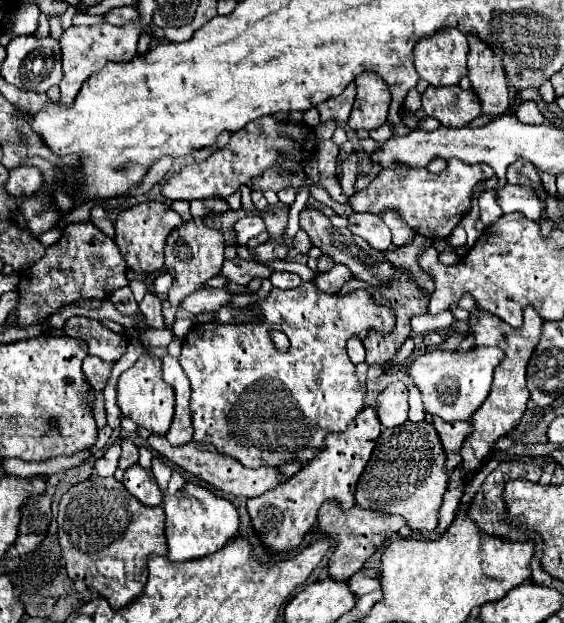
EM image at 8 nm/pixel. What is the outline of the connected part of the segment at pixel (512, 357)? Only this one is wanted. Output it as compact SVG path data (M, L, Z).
M477 308L477 312L469 312L469 318L465 322L469 324L465 336L473 336L473 348L499 346L505 352L505 358L495 368L493 384L491 384L487 400L471 416L473 428L461 448L465 478L471 478L473 472L477 470L477 466L481 466L485 462L485 458L489 456L493 442L497 438L505 436L509 430L513 430L525 412L525 404L529 400L529 392L525 386L525 368L527 368L527 362L535 350L535 344L539 342L539 332L541 332L543 320L539 320L539 316L535 316L535 308L525 308L525 322L519 330L515 330L509 324L505 324L501 318L497 318L495 314L485 312L483 308Z

